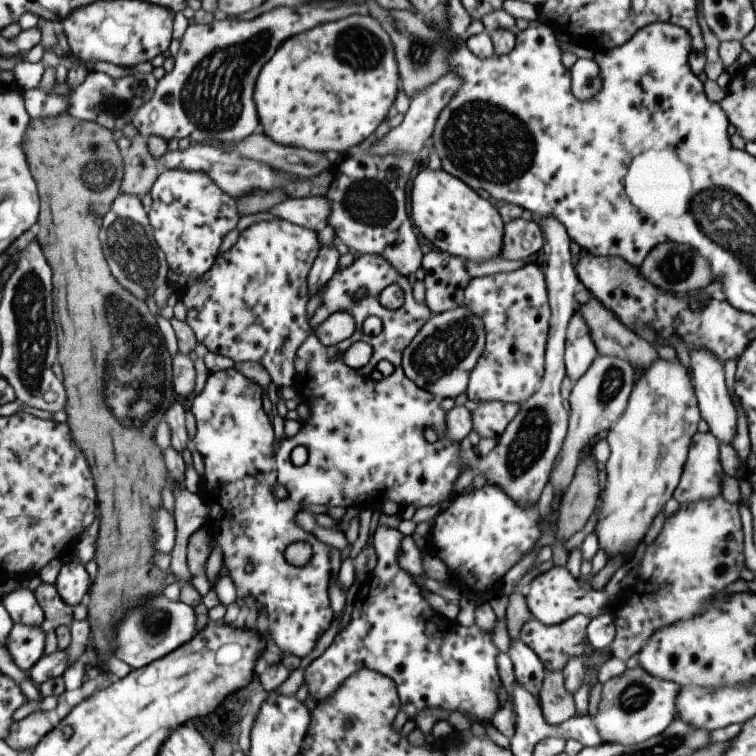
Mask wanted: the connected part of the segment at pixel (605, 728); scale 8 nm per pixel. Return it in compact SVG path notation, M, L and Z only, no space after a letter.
M639 665L623 674L609 678L601 684L600 699L596 713L588 716L602 743L623 746L645 742L659 736L675 717L675 698L678 684L653 678Z

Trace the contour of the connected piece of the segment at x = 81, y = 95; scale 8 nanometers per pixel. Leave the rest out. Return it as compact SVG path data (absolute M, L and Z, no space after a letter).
M91 70L83 78L81 84L75 88L67 88L65 82L58 83L56 80L53 86L48 90L47 94L55 94L55 96L65 96L67 98L67 113L79 120L91 121L99 112L108 114L113 120L113 126L119 128L125 123L131 122L133 111L139 106L143 106L153 94L156 85L156 78L152 72L140 73L136 72L128 74L120 78L111 78L107 74Z

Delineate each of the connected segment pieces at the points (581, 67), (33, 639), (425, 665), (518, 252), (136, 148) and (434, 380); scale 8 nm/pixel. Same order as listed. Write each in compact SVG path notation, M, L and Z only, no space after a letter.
M577 57L573 65L568 68L570 74L571 96L583 102L595 96L601 90L599 68L591 59Z
M12 624L5 638L5 648L13 664L21 672L29 670L44 655L43 646L45 646L45 633L40 626Z
M378 524L369 536L375 551L376 564L352 603L350 619L345 628L341 629L323 653L305 668L302 682L315 704L321 704L353 672L361 669L374 670L395 683L401 712L408 720L414 721L417 714L421 714L421 710L433 708L445 712L459 712L465 722L467 719L474 719L482 725L493 726L491 716L501 708L497 692L502 686L495 664L495 656L499 654L499 650L491 640L497 620L489 631L483 631L475 624L469 627L460 626L455 619L447 619L433 610L421 596L420 588L413 580L414 574L399 568L397 564L395 554L399 550L401 538L403 534L398 529L383 524Z
M521 217L507 222L503 227L503 242L499 259L525 260L537 252L543 244L540 225L535 220L524 220Z
M139 133L130 140L129 147L122 157L121 193L138 198L150 192L151 185L157 178L155 162L146 147L146 137Z
M459 305L453 310L432 314L405 346L401 370L411 382L415 382L415 386L435 398L455 398L464 392L469 373L483 352L484 340L481 318L477 318L469 308Z

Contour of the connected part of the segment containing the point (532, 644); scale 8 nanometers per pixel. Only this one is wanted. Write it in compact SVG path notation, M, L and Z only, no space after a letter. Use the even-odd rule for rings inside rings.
M577 614L571 618L567 618L565 622L547 626L531 617L522 624L519 630L519 639L535 653L535 656L541 660L541 664L548 671L556 672L563 670L563 666L567 664L569 658L579 658L581 666L589 671L593 671L594 668L598 668L597 670L599 670L599 666L607 658L611 658L611 652L609 652L609 646L607 646L605 647L605 652L597 652L597 650L591 648L592 654L590 656L583 654L583 642L587 643L585 628L590 621L591 618L587 618L583 614ZM600 653L604 654L603 658L599 657Z

